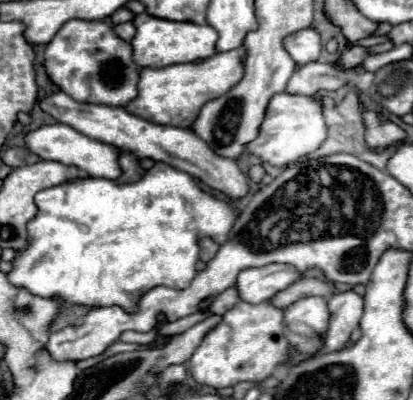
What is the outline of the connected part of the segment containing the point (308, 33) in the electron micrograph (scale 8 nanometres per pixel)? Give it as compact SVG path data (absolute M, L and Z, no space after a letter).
M304 28L304 30L288 36L284 40L284 48L288 50L288 54L292 56L292 60L298 66L316 62L318 56L320 56L320 50L322 50L320 34L314 28Z

